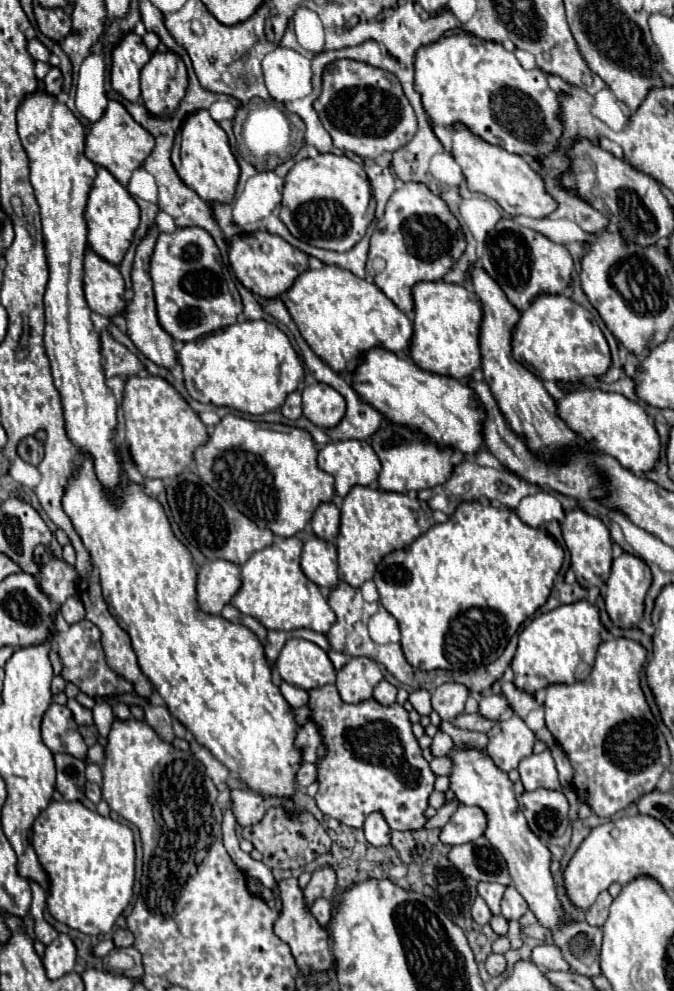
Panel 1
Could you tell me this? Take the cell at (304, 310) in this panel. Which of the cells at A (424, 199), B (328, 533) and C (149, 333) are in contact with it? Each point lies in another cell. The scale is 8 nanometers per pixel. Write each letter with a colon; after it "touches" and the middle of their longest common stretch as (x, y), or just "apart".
A: touches (388, 297)
B: apart
C: apart

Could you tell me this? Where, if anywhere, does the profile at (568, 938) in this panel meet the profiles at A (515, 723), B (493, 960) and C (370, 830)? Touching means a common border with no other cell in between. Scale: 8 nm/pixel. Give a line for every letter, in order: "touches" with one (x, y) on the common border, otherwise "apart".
A: touches (495, 763)
B: apart
C: apart

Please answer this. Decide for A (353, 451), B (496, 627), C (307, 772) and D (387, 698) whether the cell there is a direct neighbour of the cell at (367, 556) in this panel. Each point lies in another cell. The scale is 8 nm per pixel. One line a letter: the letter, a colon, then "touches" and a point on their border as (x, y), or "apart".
A: touches (356, 485)
B: touches (400, 549)
C: apart
D: apart

